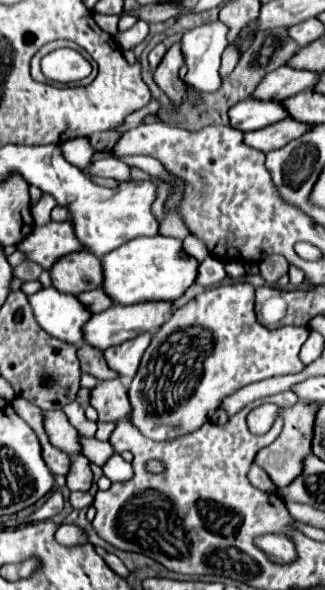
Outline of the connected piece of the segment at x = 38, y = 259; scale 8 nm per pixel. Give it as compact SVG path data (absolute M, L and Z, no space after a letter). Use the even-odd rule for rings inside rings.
M48 222L46 226L34 228L34 232L18 244L18 250L26 254L26 260L32 260L46 270L40 282L42 286L50 286L50 266L64 254L82 250L82 246L76 240L70 222Z

